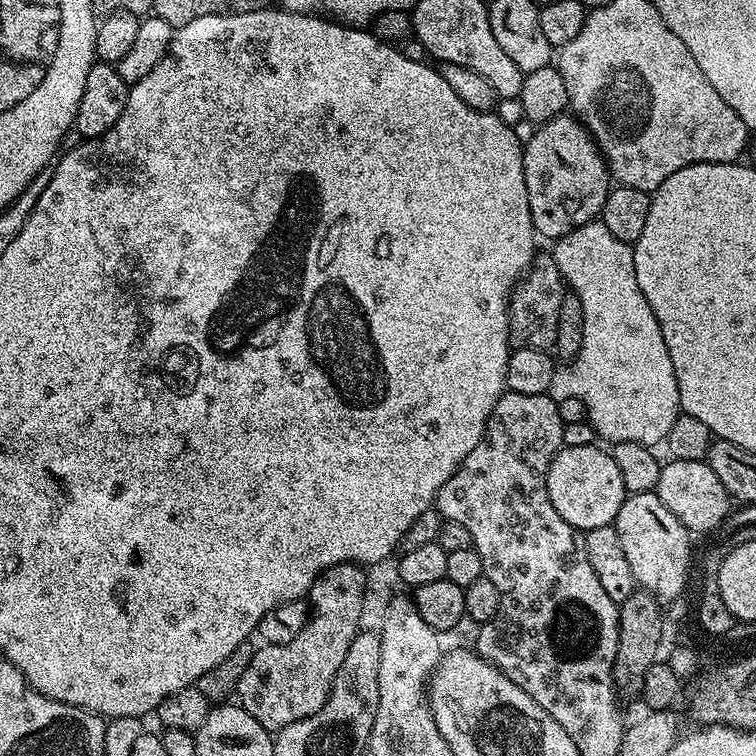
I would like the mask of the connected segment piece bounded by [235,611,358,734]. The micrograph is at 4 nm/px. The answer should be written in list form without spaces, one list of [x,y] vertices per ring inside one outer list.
[[[316,611],[309,615],[294,638],[285,644],[264,644],[253,651],[242,678],[238,678],[235,699],[262,727],[275,734],[326,706],[334,678],[342,670],[342,661],[350,642],[354,642],[358,625],[348,616],[326,615]]]

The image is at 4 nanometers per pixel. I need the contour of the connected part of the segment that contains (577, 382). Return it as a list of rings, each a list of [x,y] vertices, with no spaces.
[[[599,219],[570,230],[553,244],[556,245],[550,248],[550,254],[564,283],[582,302],[584,329],[576,359],[567,366],[557,367],[547,395],[557,402],[571,396],[582,398],[588,411],[588,423],[601,441],[609,440],[609,445],[622,442],[663,445],[670,434],[670,426],[682,415],[678,378],[674,374],[674,362],[670,362],[670,350],[666,350],[666,338],[662,338],[662,326],[658,326],[658,318],[654,318],[654,310],[650,310],[650,302],[646,302],[638,286],[633,245],[614,238]]]

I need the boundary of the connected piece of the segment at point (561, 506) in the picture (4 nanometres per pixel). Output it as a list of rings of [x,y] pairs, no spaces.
[[[596,444],[561,448],[548,467],[546,486],[554,510],[577,530],[612,524],[626,495],[618,462],[614,462],[611,451],[603,452]]]

